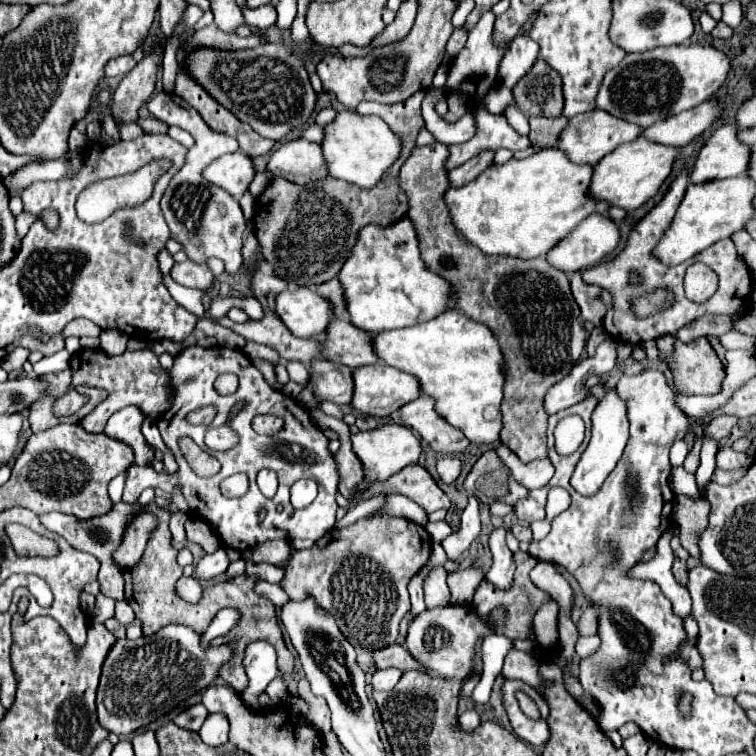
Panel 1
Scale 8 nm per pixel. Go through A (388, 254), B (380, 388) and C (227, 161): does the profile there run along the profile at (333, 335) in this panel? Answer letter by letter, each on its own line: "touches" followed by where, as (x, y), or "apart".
A: touches (362, 329)
B: touches (366, 364)
C: apart

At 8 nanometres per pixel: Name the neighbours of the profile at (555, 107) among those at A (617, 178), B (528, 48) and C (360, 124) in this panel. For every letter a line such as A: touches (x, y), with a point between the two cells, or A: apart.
A: apart
B: touches (524, 74)
C: apart

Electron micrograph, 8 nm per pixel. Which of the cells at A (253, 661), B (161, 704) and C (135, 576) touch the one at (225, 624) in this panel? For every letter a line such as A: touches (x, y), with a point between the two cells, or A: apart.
A: apart
B: touches (201, 644)
C: touches (229, 629)

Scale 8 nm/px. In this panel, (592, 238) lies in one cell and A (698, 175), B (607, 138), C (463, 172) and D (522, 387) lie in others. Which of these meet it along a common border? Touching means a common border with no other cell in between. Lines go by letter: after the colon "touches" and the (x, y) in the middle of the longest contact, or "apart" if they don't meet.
A: apart
B: apart
C: apart
D: touches (556, 267)

